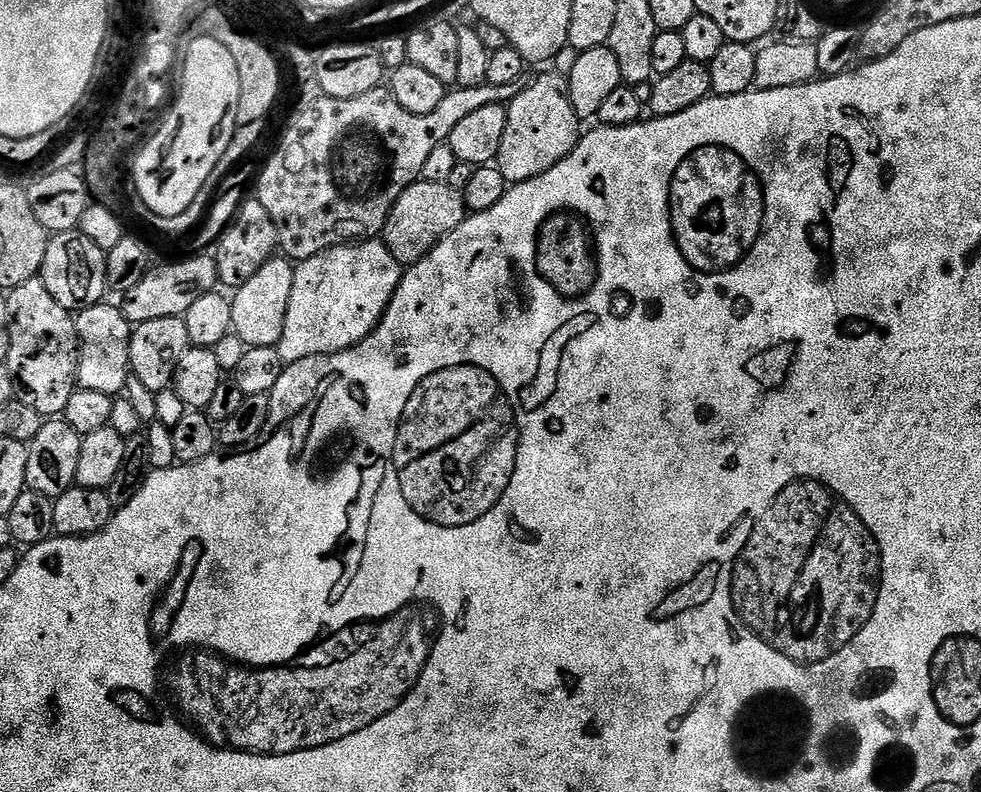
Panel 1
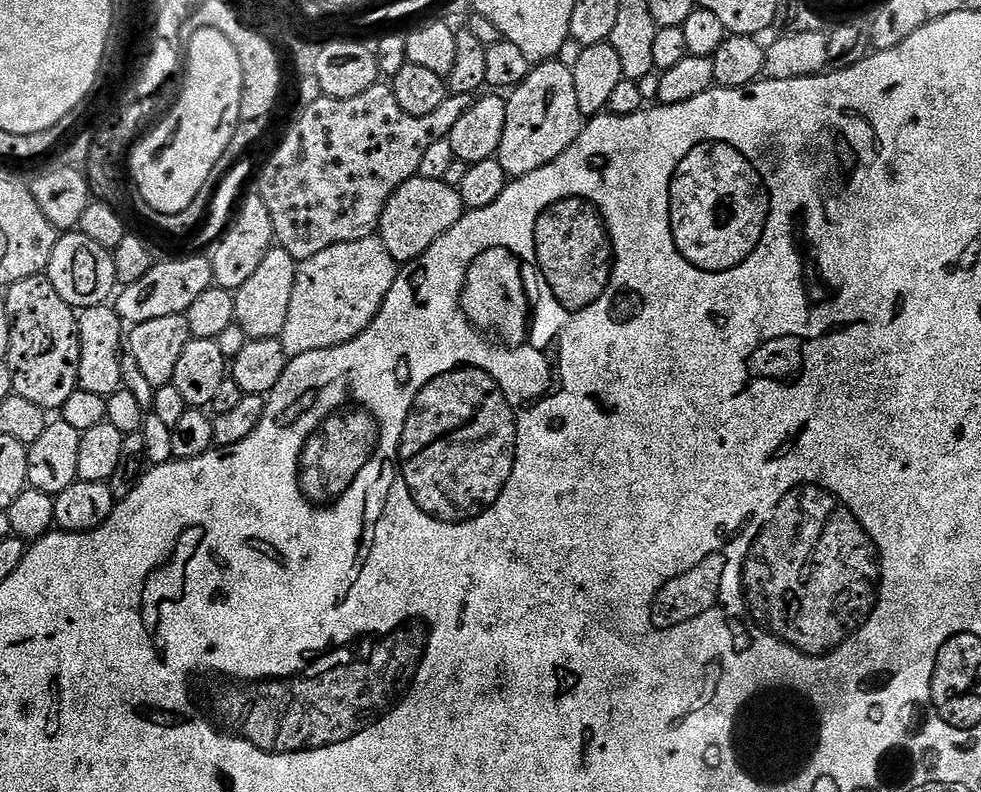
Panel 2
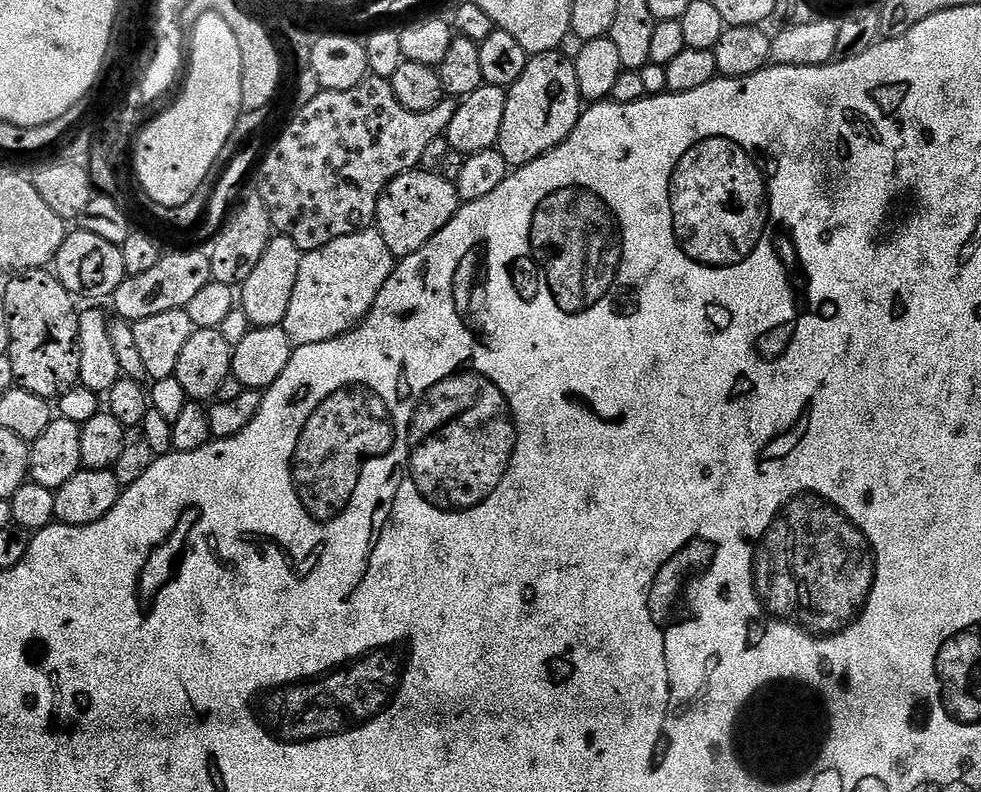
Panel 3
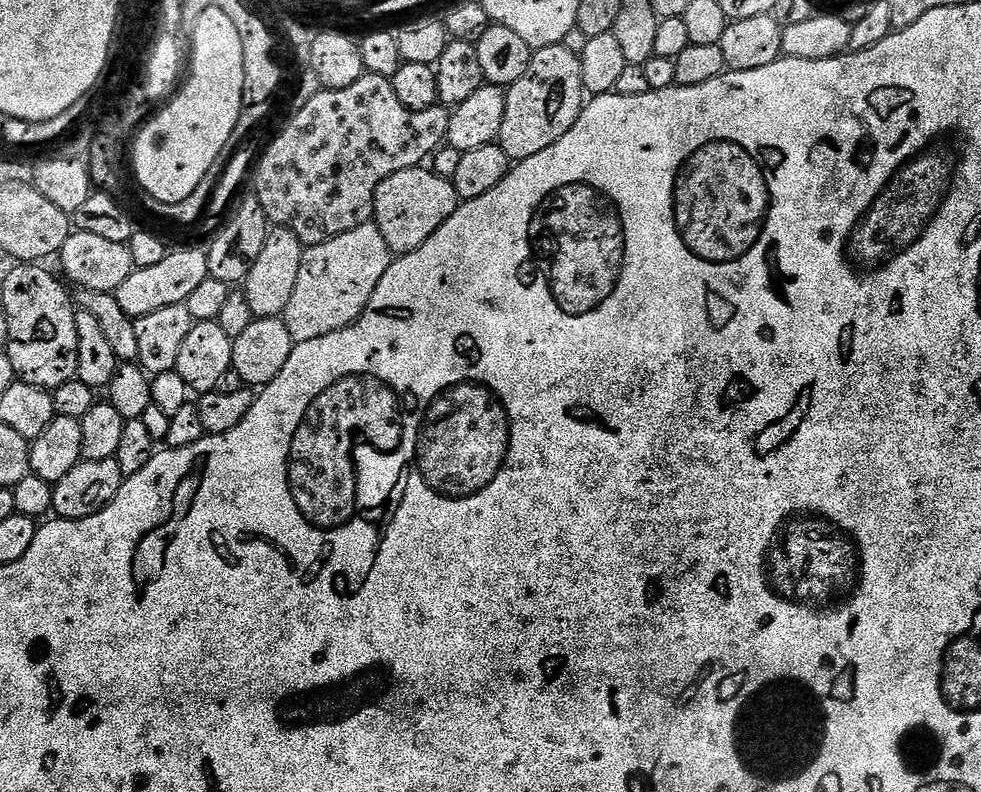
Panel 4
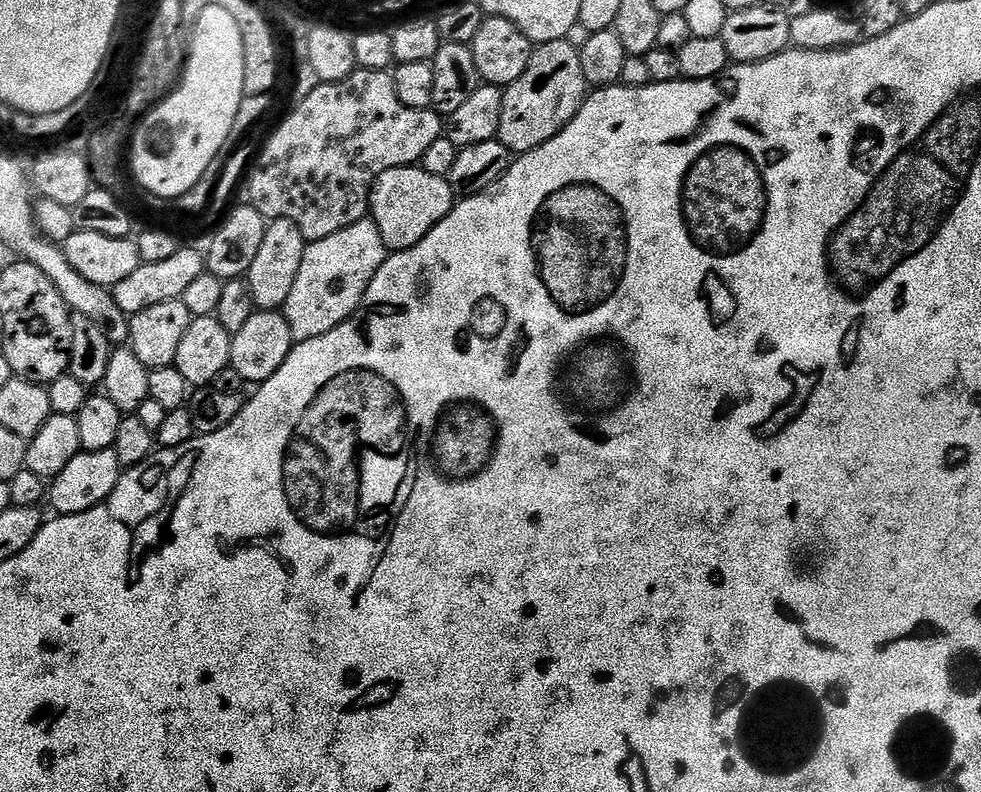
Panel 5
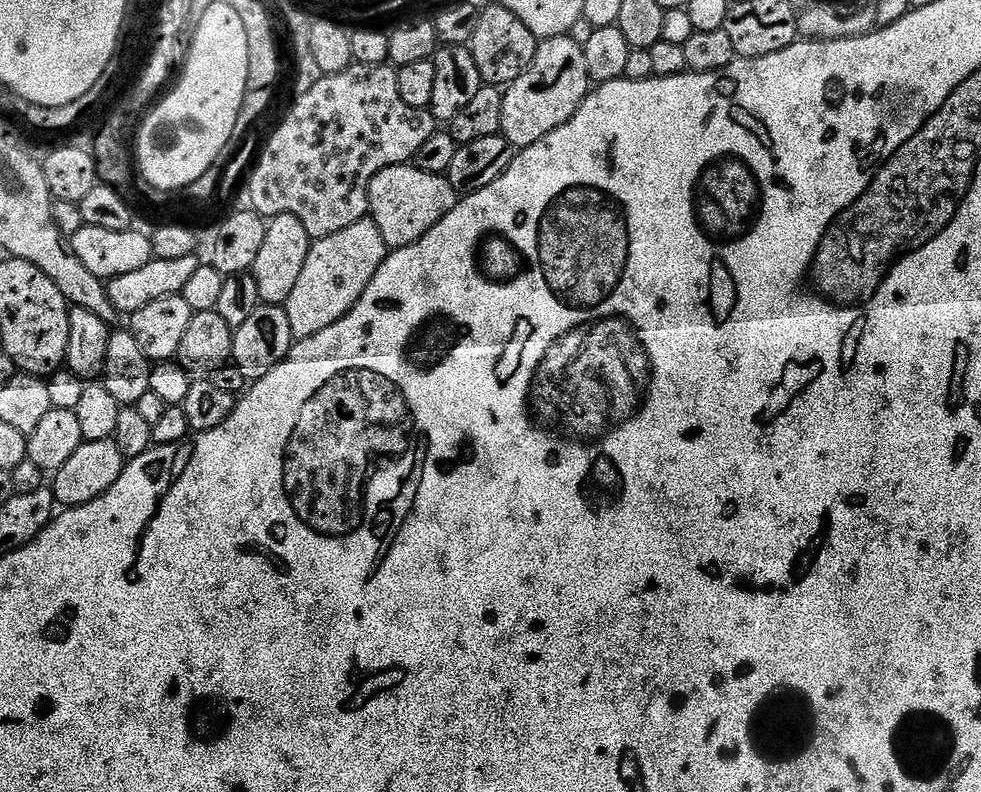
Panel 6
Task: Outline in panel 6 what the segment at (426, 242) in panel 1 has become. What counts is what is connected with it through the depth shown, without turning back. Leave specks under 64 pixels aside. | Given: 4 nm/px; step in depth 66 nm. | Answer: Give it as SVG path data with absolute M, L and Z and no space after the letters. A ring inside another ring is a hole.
M415 163L395 164L378 174L368 187L370 218L382 234L382 242L390 250L405 248L418 242L427 232L434 230L450 210L454 210L458 193L450 186L447 175L426 174Z

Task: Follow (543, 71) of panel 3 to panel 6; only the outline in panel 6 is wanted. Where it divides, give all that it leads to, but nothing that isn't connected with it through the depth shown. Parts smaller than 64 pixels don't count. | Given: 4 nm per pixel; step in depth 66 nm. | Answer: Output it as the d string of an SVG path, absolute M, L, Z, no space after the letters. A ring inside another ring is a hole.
M555 36L537 43L534 62L503 89L502 126L500 135L512 143L513 149L529 148L544 140L546 134L558 130L577 112L590 91L584 46L567 36Z

